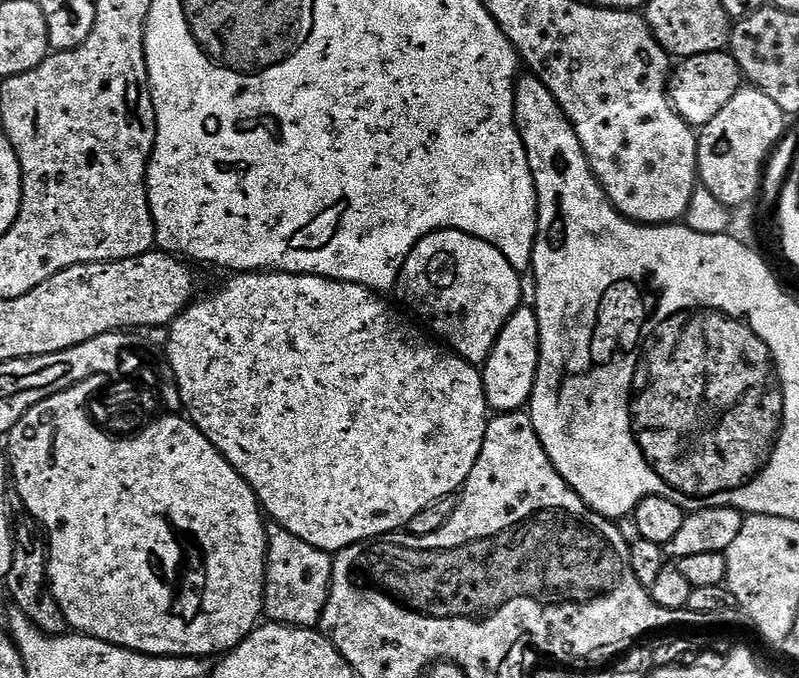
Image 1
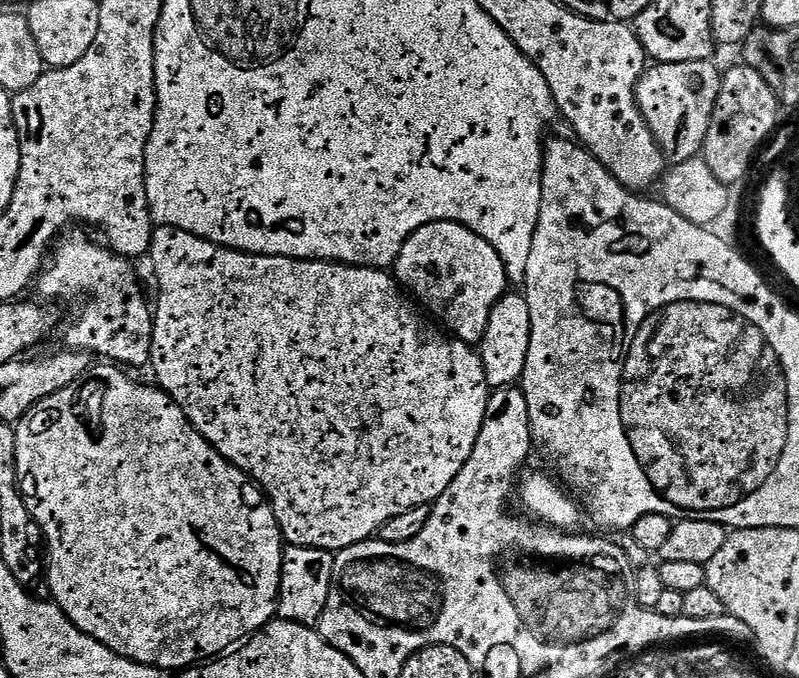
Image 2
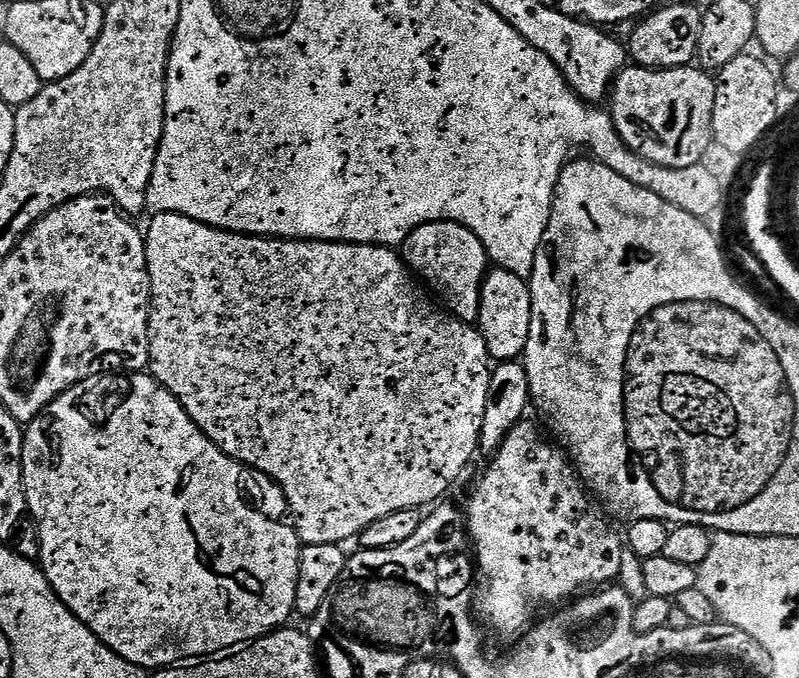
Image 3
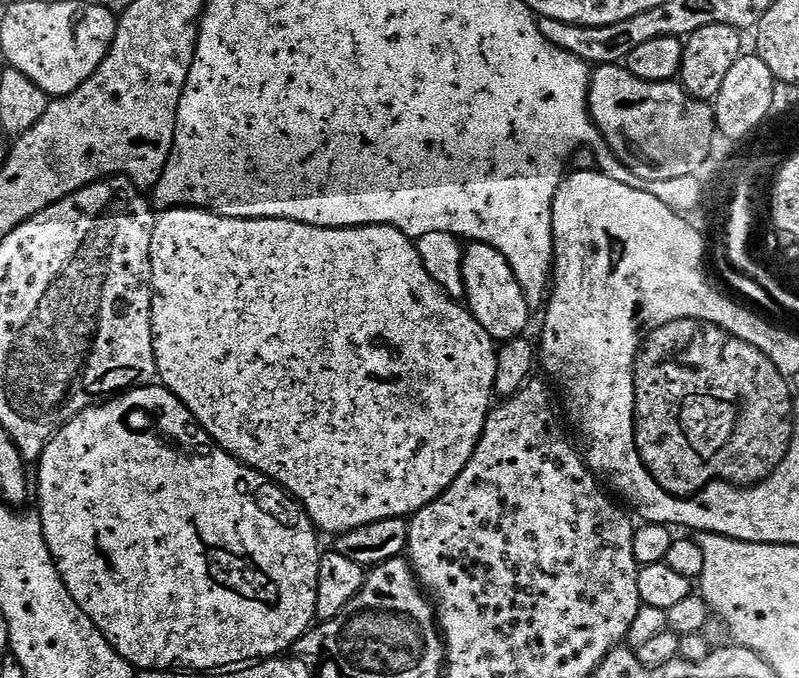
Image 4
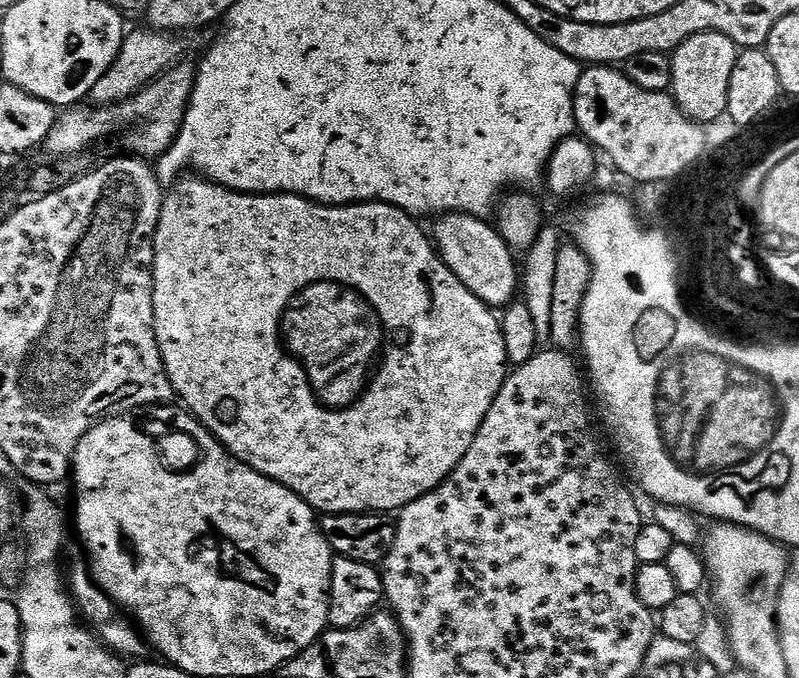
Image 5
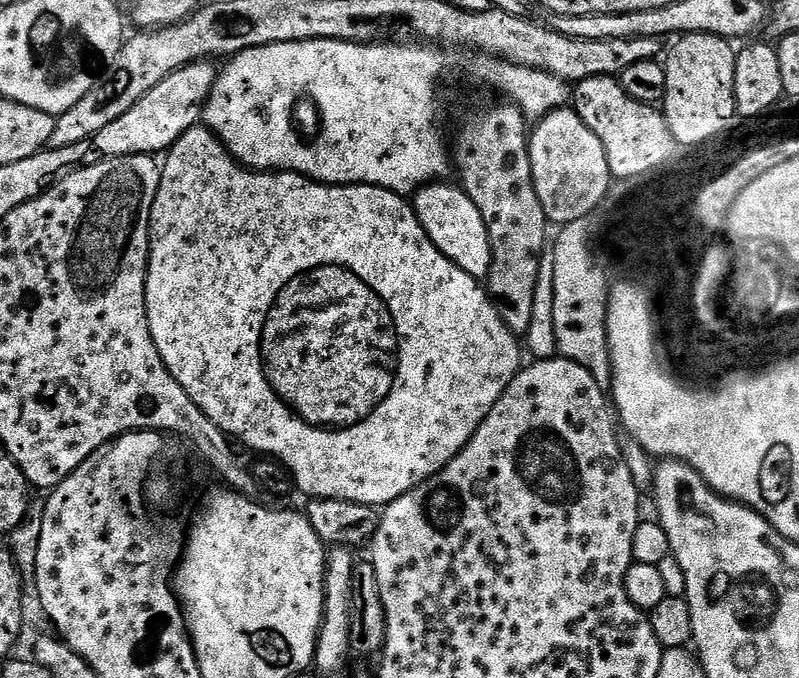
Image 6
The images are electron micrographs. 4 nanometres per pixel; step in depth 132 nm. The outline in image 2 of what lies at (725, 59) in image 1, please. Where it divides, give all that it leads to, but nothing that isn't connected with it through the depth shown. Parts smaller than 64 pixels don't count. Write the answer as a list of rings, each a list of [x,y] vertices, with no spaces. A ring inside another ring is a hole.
[[[712,60],[653,63],[636,87],[642,114],[647,118],[669,161],[695,160],[704,151],[706,134],[720,97],[722,72],[714,65]]]

